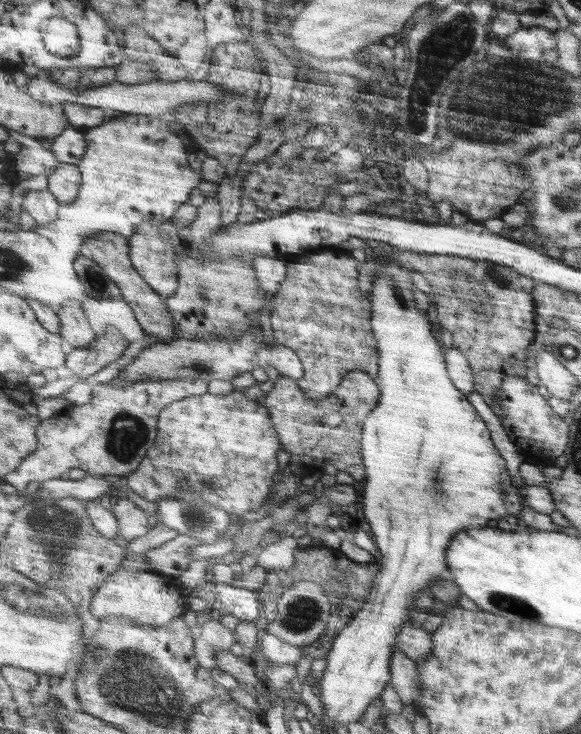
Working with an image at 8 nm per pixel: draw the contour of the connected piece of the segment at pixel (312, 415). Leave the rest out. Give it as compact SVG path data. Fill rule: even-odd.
M352 370L335 392L323 400L306 398L295 380L280 376L266 393L263 405L280 438L280 448L290 454L290 462L299 465L301 476L324 470L327 464L331 464L338 471L348 472L357 485L366 474L361 456L362 423L379 399L379 386L372 376Z

